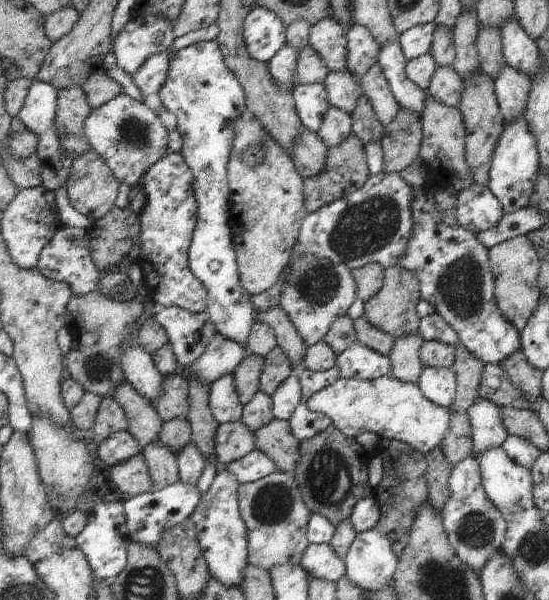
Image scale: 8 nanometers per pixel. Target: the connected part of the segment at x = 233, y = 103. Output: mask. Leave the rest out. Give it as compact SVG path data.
M216 41L178 49L168 64L165 81L157 95L164 109L177 117L176 132L182 137L180 153L192 171L197 202L197 223L188 249L188 266L207 290L206 310L214 325L213 330L245 347L256 311L252 308L250 295L239 283L230 226L228 197L231 193L227 164L236 136L231 122L239 120L247 108L246 95L233 72L225 65Z

